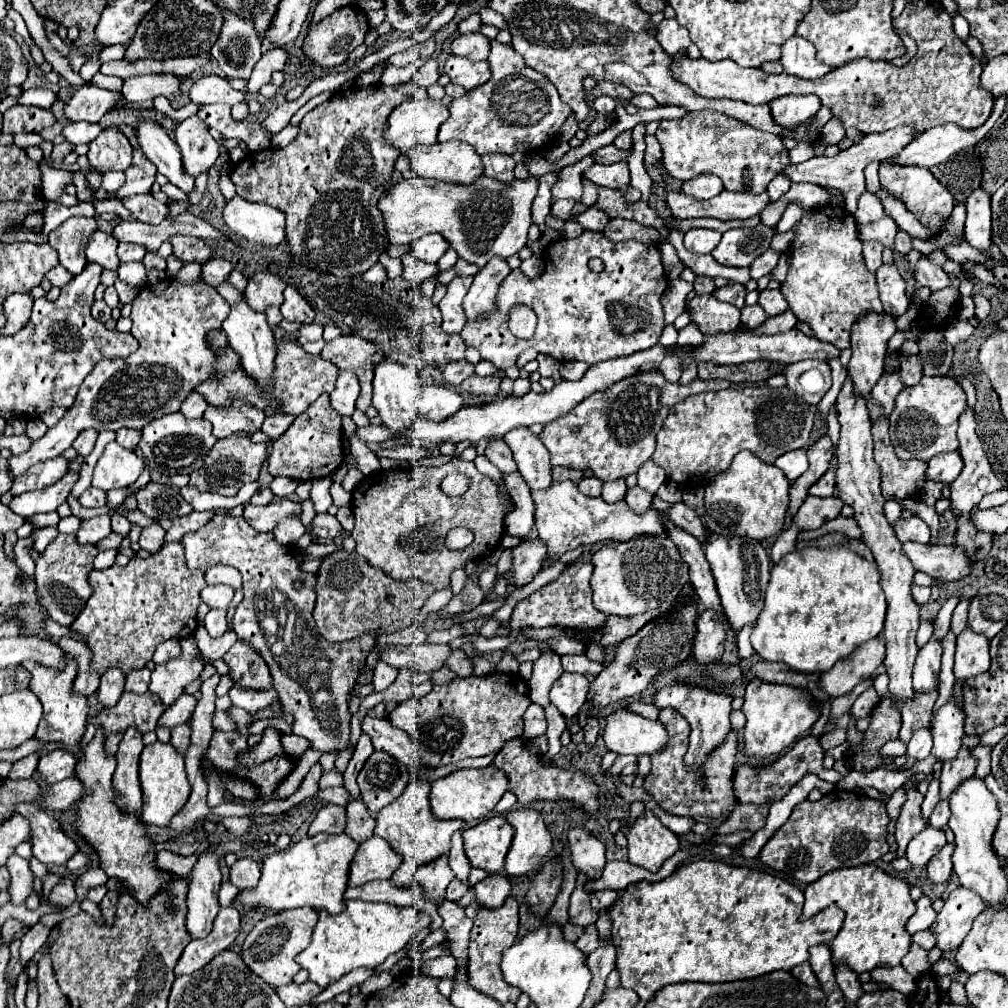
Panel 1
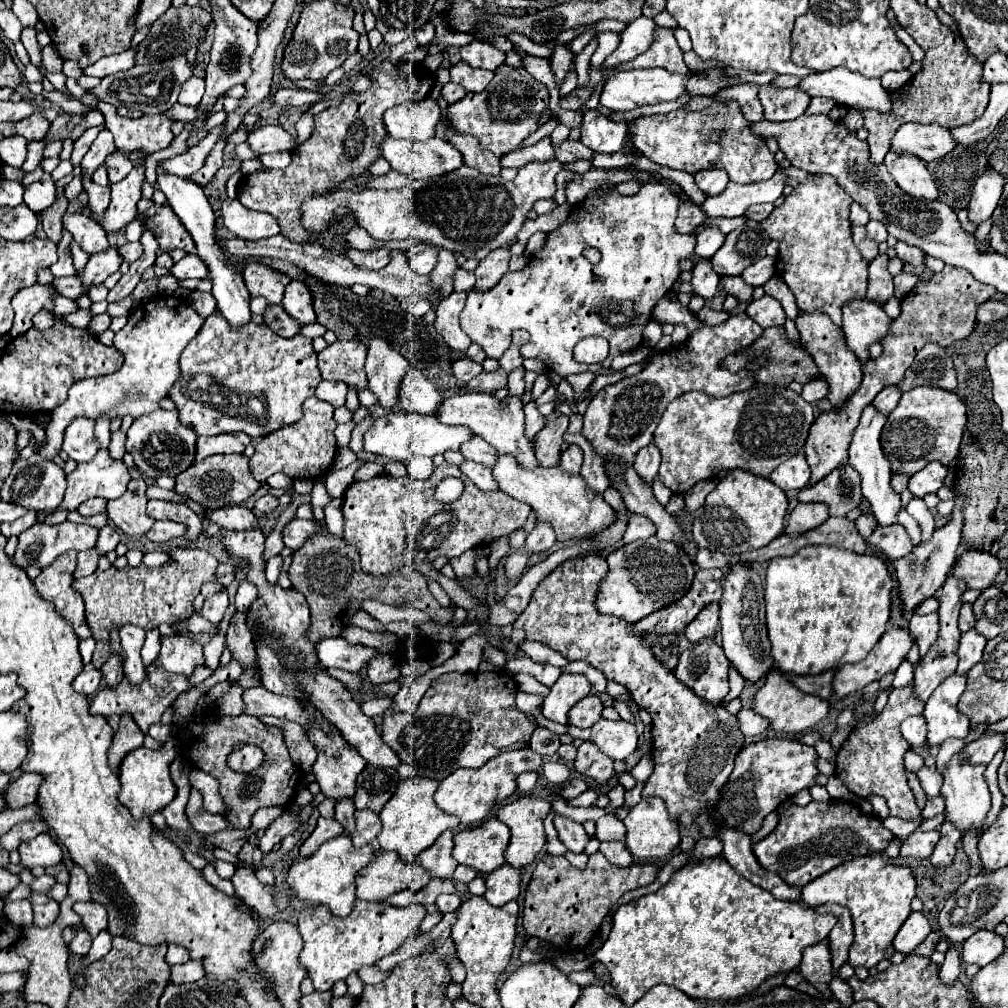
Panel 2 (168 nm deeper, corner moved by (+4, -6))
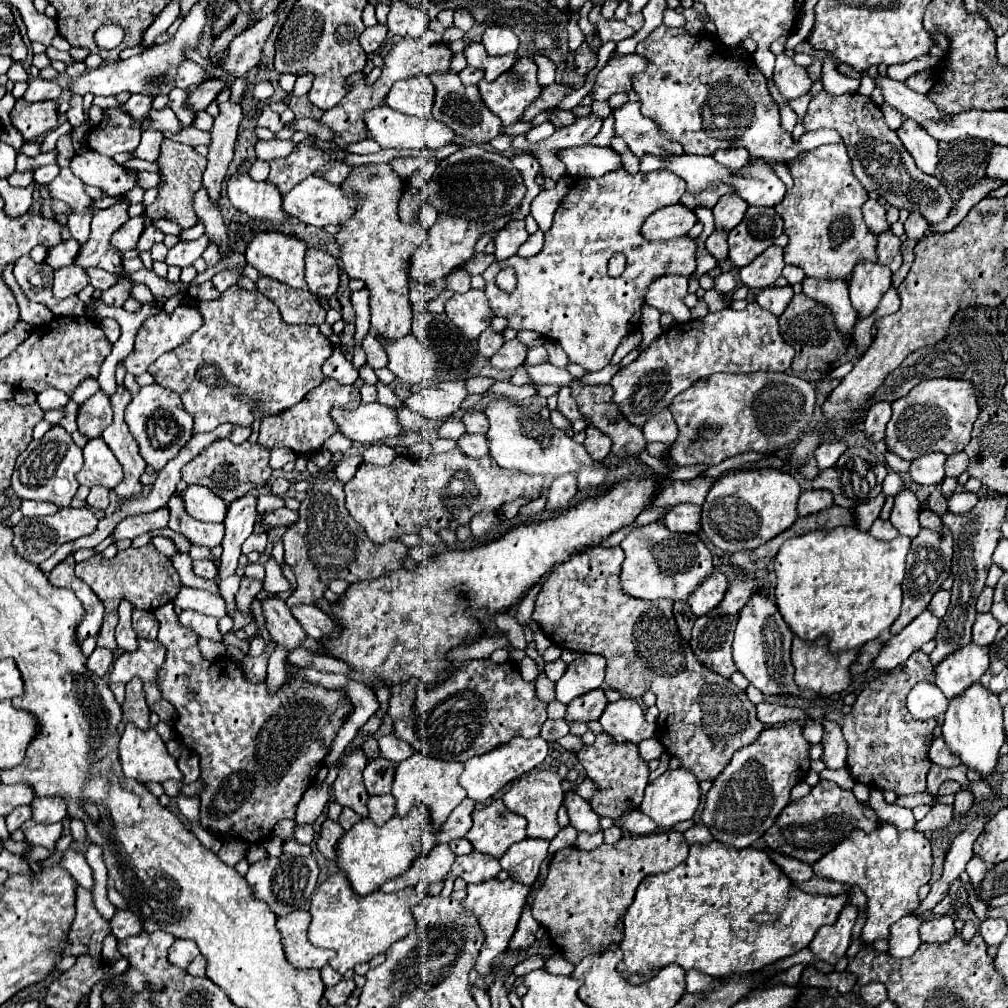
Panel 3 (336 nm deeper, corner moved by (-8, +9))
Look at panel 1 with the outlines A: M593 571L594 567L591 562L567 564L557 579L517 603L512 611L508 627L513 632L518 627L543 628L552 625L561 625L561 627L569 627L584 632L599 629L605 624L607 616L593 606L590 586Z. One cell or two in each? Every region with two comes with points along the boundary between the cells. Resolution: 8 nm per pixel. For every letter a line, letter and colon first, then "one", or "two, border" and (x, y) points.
A: one

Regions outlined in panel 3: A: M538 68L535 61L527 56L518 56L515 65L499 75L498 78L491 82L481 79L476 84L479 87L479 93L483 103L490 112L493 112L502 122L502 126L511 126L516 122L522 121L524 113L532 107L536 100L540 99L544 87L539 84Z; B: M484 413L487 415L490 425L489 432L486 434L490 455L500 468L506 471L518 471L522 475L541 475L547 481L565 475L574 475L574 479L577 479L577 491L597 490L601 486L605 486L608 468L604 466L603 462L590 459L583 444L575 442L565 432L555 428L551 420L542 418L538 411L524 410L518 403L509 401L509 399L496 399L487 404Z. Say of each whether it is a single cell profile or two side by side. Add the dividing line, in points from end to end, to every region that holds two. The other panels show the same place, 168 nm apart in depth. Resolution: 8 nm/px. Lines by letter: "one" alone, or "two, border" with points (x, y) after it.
A: one
B: one

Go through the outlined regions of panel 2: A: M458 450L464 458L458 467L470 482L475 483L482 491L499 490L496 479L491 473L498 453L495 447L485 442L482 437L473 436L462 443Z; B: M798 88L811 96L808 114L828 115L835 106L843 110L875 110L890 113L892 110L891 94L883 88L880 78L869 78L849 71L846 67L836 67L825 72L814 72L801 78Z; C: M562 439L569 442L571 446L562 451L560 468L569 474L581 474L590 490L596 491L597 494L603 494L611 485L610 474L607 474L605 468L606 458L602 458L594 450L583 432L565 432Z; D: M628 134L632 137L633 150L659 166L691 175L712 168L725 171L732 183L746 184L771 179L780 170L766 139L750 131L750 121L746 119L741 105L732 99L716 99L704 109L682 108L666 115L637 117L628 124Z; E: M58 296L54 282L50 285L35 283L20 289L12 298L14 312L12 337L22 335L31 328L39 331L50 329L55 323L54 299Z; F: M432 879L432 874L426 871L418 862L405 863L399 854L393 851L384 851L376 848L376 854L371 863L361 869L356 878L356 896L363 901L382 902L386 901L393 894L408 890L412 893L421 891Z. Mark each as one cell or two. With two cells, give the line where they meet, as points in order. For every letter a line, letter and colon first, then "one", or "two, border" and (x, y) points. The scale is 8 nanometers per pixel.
A: two, border (464, 459), (467, 458), (480, 462), (491, 468)
B: two, border (811, 98), (816, 95), (827, 97), (838, 105)
C: two, border (571, 445), (574, 444), (583, 456), (580, 473)
D: one
E: two, border (53, 314), (43, 309), (39, 310), (31, 319), (32, 327)
F: one

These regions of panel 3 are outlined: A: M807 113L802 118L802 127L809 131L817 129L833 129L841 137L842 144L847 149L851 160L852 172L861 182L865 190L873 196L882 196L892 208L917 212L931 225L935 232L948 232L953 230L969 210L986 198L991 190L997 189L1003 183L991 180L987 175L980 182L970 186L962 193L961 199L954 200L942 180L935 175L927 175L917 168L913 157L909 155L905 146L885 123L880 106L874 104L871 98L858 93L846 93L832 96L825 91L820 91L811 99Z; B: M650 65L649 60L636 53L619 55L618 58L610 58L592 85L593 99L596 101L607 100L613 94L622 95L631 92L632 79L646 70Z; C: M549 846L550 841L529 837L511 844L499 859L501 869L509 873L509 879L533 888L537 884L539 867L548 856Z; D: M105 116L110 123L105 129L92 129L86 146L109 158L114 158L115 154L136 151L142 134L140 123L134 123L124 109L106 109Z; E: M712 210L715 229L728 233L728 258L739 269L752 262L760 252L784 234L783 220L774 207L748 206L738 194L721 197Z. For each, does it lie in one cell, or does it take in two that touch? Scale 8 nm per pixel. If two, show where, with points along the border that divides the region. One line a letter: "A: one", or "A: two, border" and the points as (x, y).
A: two, border (956, 200), (951, 213), (942, 222), (934, 223), (931, 226)
B: one
C: one
D: one
E: two, border (748, 206), (742, 220), (727, 232)

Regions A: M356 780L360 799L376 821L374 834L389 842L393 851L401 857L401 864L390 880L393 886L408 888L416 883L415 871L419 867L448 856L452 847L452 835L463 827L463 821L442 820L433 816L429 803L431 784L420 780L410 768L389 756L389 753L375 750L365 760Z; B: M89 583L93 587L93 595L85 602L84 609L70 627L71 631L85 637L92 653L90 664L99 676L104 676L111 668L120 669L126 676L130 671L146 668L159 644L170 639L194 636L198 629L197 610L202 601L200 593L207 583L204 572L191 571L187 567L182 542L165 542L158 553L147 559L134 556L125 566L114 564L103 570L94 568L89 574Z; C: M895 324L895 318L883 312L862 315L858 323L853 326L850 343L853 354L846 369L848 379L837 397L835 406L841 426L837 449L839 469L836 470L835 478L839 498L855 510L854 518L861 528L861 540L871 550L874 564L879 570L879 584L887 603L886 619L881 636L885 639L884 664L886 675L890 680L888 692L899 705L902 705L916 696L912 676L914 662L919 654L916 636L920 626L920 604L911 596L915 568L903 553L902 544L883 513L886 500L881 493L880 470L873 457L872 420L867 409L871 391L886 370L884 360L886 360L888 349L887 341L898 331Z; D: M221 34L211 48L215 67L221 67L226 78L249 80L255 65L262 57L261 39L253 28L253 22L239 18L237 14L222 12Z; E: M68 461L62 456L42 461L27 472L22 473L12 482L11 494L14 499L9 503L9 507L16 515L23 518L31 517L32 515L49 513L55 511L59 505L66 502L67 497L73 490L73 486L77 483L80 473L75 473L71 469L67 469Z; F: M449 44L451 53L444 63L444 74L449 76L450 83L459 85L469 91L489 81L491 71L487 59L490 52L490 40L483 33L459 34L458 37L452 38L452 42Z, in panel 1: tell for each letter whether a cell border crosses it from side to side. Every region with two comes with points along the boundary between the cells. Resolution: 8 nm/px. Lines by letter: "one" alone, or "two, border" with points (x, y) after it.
A: two, border (413, 774), (404, 790), (374, 816)
B: one
C: two, border (848, 377), (853, 391), (867, 400)
D: one
E: two, border (68, 469), (53, 484), (14, 496)
F: two, border (450, 56), (457, 55), (473, 60), (486, 60)

